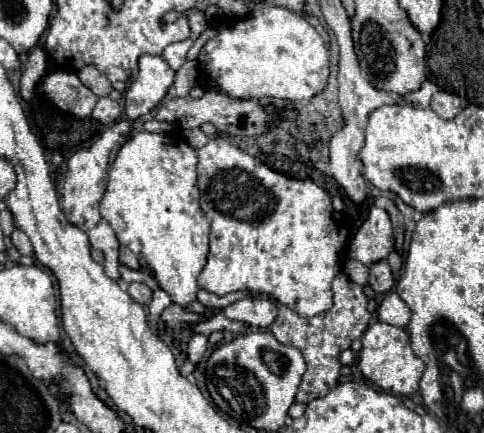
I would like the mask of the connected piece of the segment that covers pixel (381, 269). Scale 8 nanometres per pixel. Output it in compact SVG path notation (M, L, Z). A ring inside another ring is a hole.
M378 261L378 263L368 267L368 283L372 285L372 289L378 295L384 295L384 293L388 293L392 289L394 277L392 277L392 271L390 271L386 261Z

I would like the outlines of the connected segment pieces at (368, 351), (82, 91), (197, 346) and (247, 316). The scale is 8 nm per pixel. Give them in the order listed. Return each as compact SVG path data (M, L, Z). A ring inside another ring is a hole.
M376 321L374 325L370 325L366 329L366 333L362 335L362 351L358 353L358 367L378 387L382 387L384 391L390 391L394 395L416 393L420 389L418 381L424 373L424 361L412 353L410 337L408 337L406 329L394 327L394 325L382 323L382 321Z
M58 71L48 75L42 81L40 89L50 103L80 119L88 117L92 113L92 107L98 101L98 97L80 83L78 75L70 71Z
M194 335L194 337L188 341L188 357L190 357L190 361L192 361L194 365L202 359L202 355L204 355L204 351L206 351L206 345L208 345L208 337L206 337L206 335Z
M240 299L224 309L224 315L234 321L248 323L252 327L270 327L276 319L276 305L266 299Z

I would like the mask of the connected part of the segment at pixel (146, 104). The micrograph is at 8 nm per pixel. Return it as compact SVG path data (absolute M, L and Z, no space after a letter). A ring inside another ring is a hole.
M142 55L138 68L137 77L124 94L124 111L128 121L134 121L152 111L164 99L175 78L170 65L156 55Z

